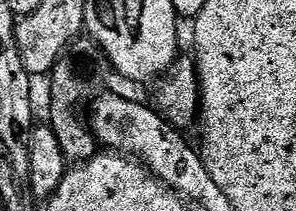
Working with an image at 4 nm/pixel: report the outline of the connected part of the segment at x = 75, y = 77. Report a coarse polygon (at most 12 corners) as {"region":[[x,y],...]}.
{"region":[[92,38],[55,62],[47,124],[66,165],[99,145],[81,103],[102,95],[111,65]]}

